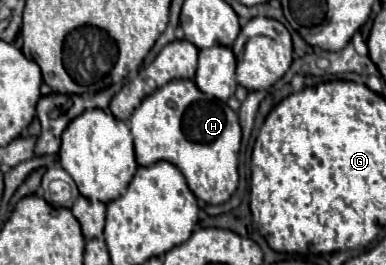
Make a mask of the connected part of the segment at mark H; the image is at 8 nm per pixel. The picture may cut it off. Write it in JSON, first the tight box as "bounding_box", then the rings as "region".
{"bounding_box":[130,79,239,203],"region":[[[176,79],[148,95],[130,119],[136,161],[146,167],[156,161],[176,165],[192,193],[210,203],[226,203],[238,187],[239,118],[224,101],[200,93],[190,79]]]}

